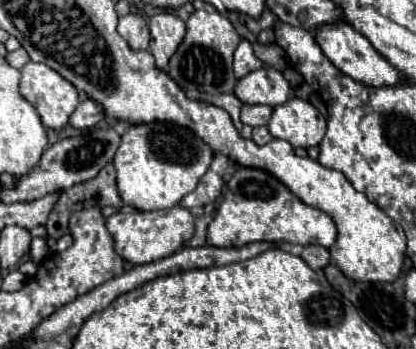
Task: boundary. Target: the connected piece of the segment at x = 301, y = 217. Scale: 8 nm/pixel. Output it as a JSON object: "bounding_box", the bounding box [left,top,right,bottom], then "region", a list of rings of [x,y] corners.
{"bounding_box":[208,167,336,247],"region":[[[238,167],[228,181],[228,191],[216,217],[208,225],[208,245],[214,247],[244,247],[252,241],[286,241],[292,245],[322,245],[330,247],[336,241],[334,221],[320,209],[302,203],[288,187],[266,171]]]}

